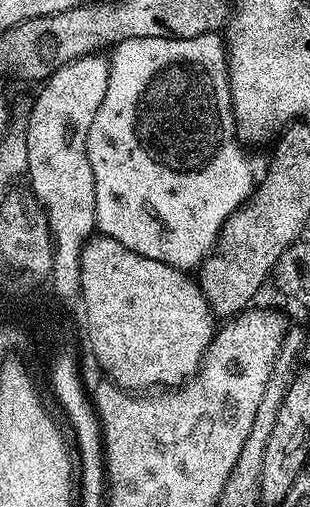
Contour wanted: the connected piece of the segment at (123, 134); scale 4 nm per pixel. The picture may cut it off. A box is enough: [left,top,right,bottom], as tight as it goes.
[88,33,254,272]

